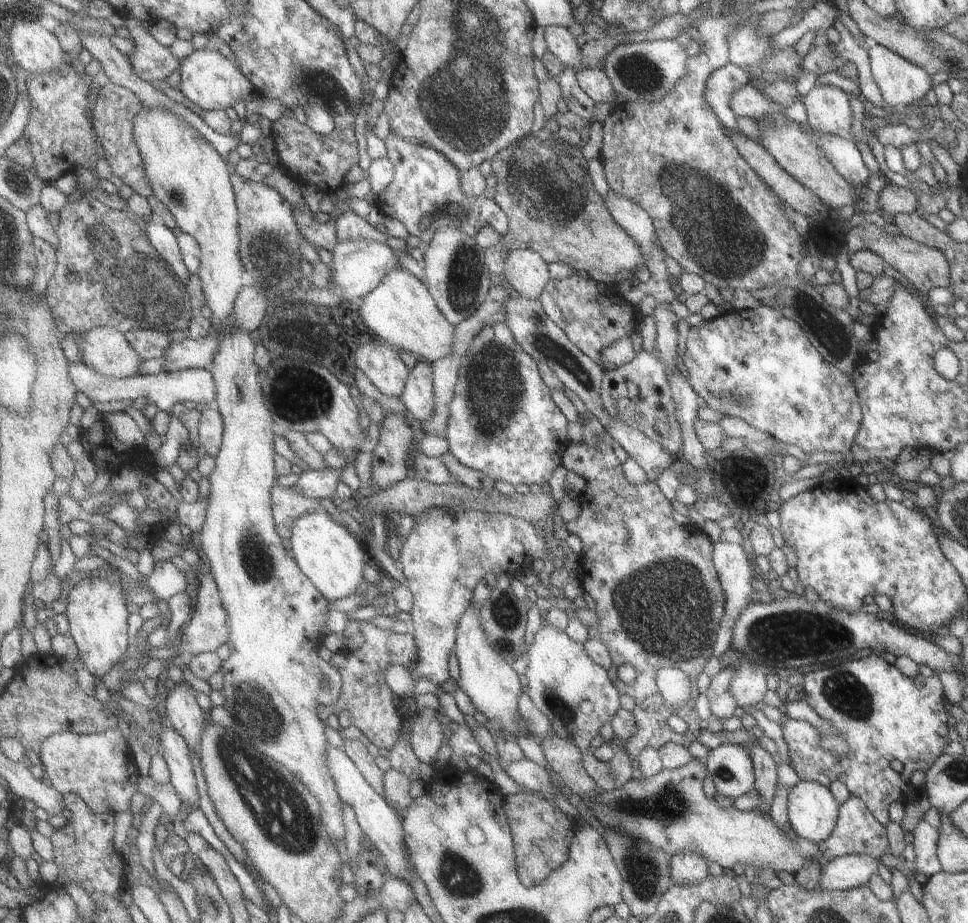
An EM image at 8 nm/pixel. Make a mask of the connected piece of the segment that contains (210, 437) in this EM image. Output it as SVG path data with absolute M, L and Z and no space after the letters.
M211 404L202 412L198 431L202 450L216 458L224 437L224 420L216 405Z

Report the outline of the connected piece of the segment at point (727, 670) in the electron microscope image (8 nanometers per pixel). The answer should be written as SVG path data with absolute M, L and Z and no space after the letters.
M737 664L732 667L724 667L710 677L707 690L704 692L709 705L709 718L715 716L714 718L724 720L732 716L737 704L734 696L728 691L728 684L734 677L736 666Z

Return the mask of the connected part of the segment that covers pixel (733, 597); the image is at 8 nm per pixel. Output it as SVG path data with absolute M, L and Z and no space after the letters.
M718 541L712 544L710 559L715 569L720 587L724 594L724 613L719 621L719 626L716 632L717 638L713 642L713 648L711 648L712 656L720 657L727 644L730 644L732 635L732 626L739 616L740 610L743 610L744 606L750 602L749 595L751 594L751 580L754 574L751 572L749 562L747 562L746 552L743 552L741 545L735 543L728 543L727 541Z

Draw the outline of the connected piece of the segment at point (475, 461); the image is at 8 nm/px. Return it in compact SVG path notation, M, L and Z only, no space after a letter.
M506 322L493 323L479 331L476 338L473 339L468 353L462 358L462 367L459 371L458 379L456 395L450 404L449 426L445 438L449 444L451 454L463 466L481 471L493 481L501 480L509 482L513 486L517 486L517 484L526 484L527 486L531 486L531 484L541 485L543 482L547 482L551 474L553 474L553 470L562 462L562 454L565 452L566 446L571 443L566 437L566 426L569 420L550 397L550 388L542 381L537 363L514 341L514 336L511 334Z

